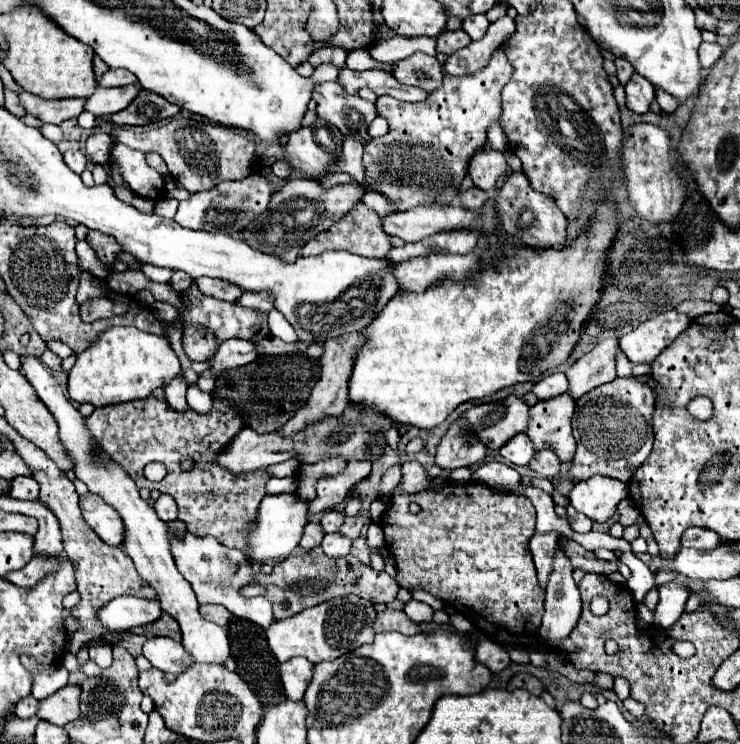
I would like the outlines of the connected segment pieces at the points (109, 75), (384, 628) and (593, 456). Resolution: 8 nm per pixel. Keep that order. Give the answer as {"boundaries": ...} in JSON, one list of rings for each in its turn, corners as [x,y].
{"boundaries":[[[[107,70],[99,80],[99,86],[103,88],[123,88],[131,84],[137,84],[137,78],[127,70]]],[[[387,608],[385,612],[379,612],[377,620],[375,620],[375,632],[389,632],[389,630],[397,630],[401,634],[417,634],[417,632],[421,632],[419,624],[409,620],[405,612],[393,610],[393,608]]],[[[615,378],[577,400],[573,414],[573,434],[577,440],[577,452],[569,480],[585,480],[595,474],[629,482],[635,470],[645,462],[653,446],[651,418],[655,395],[648,384],[639,378]]]]}

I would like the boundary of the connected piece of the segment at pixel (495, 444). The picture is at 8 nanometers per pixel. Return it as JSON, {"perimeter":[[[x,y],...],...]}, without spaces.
{"perimeter":[[[507,396],[499,402],[477,404],[465,412],[469,424],[477,432],[477,436],[487,444],[491,450],[499,450],[511,436],[517,436],[527,430],[529,422],[529,406],[523,402],[521,396]]]}

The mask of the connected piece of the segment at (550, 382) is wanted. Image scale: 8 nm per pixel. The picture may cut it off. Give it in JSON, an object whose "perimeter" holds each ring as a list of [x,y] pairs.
{"perimeter":[[[553,372],[545,378],[541,378],[535,386],[533,386],[533,394],[539,398],[539,400],[547,400],[547,398],[553,398],[553,396],[559,396],[563,392],[567,392],[569,388],[569,382],[567,382],[567,376],[563,372]]]}

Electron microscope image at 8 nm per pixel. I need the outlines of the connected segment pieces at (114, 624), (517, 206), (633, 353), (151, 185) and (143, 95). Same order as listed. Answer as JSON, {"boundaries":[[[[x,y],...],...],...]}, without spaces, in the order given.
{"boundaries":[[[[119,596],[113,598],[107,606],[99,608],[97,620],[107,630],[129,630],[133,626],[145,626],[161,616],[159,602],[135,598],[135,596]]],[[[515,172],[507,176],[505,184],[497,196],[497,212],[501,220],[501,228],[517,238],[521,244],[537,246],[537,248],[563,248],[567,244],[567,220],[555,200],[551,196],[543,196],[535,192],[523,172]]],[[[675,310],[663,312],[619,338],[619,346],[631,362],[651,364],[661,354],[661,350],[665,350],[689,326],[691,320],[685,314]]],[[[115,142],[111,148],[111,164],[119,168],[121,178],[137,196],[153,202],[165,198],[165,190],[163,190],[165,182],[161,174],[145,162],[143,152],[133,150],[121,142]]],[[[141,88],[139,96],[135,96],[135,100],[127,106],[127,110],[111,114],[109,120],[121,126],[143,126],[143,124],[151,124],[157,120],[173,118],[175,114],[179,114],[179,110],[181,108],[167,102],[163,96]]]]}

